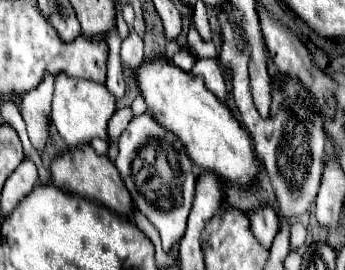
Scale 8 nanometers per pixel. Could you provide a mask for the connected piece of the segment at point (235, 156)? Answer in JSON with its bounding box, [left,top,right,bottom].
[129,58,257,186]

